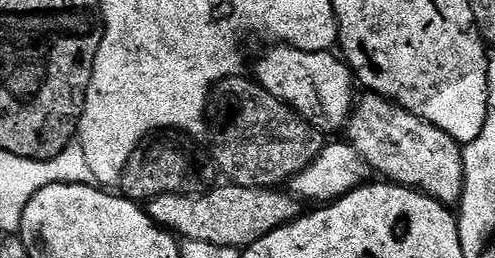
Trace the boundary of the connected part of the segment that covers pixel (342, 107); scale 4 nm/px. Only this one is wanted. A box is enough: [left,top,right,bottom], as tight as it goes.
[254,45,356,133]

